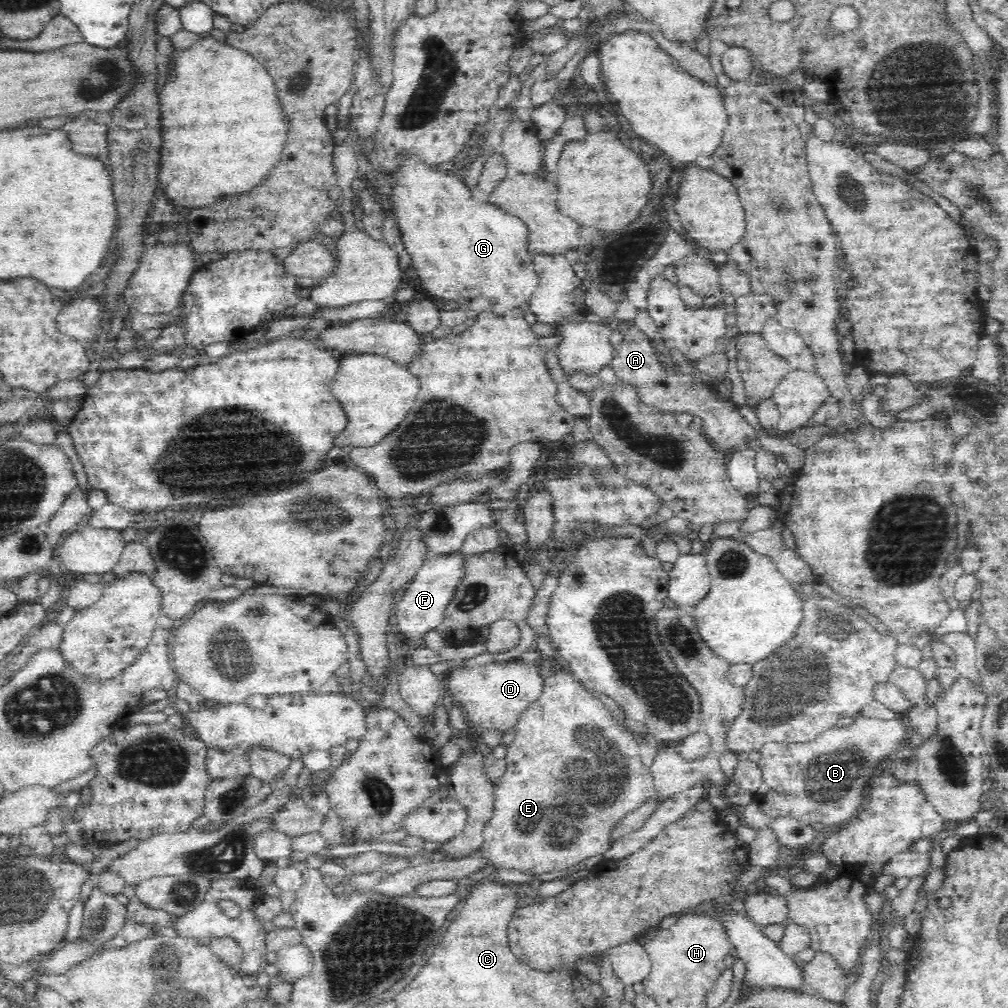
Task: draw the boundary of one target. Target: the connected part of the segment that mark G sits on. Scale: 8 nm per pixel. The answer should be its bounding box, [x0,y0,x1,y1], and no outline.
[391,156,538,315]

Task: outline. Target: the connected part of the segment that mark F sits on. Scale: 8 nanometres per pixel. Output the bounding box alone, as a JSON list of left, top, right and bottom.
[393,552,464,647]

